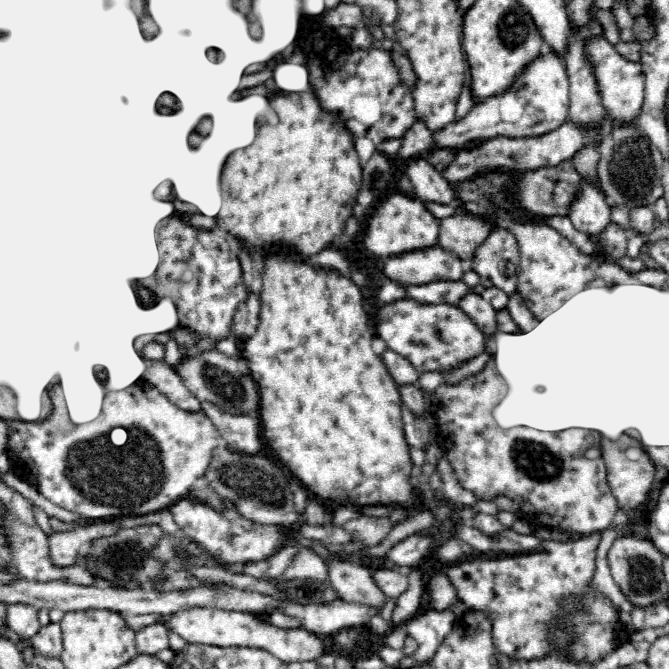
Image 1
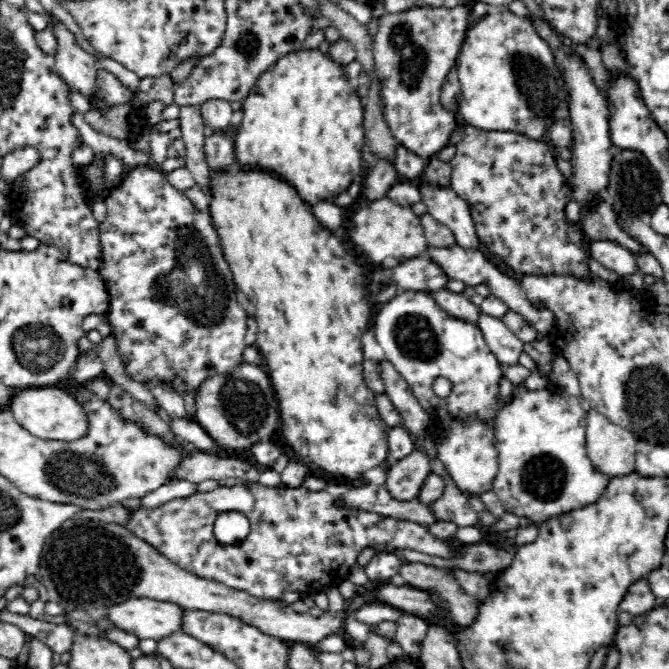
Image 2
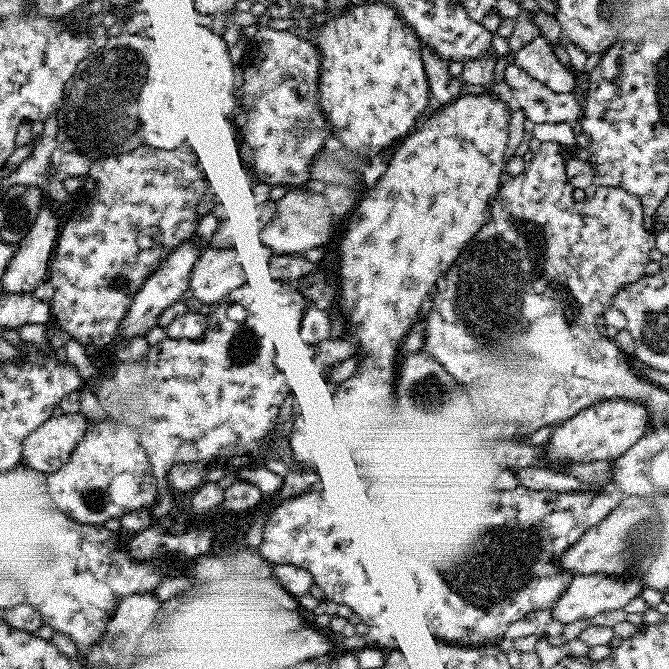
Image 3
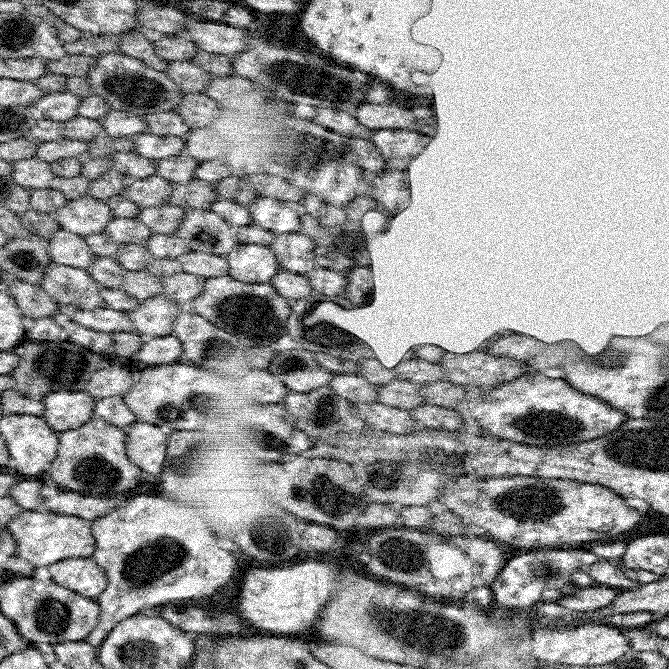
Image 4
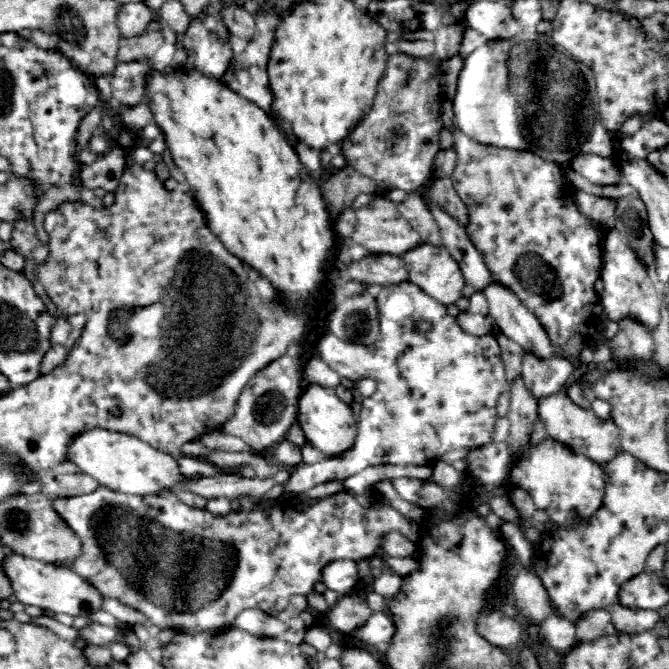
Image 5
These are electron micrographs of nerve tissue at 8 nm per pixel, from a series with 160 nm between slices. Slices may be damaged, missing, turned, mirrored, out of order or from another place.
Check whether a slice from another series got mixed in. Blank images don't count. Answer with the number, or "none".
4

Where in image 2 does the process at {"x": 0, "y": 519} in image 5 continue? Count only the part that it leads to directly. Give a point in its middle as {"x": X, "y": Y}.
{"x": 88, "y": 566}

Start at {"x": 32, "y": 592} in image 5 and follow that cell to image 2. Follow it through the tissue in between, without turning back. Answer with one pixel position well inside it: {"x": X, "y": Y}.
{"x": 145, "y": 619}

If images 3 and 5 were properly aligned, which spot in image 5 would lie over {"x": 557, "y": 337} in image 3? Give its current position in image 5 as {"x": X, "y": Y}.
{"x": 133, "y": 346}

